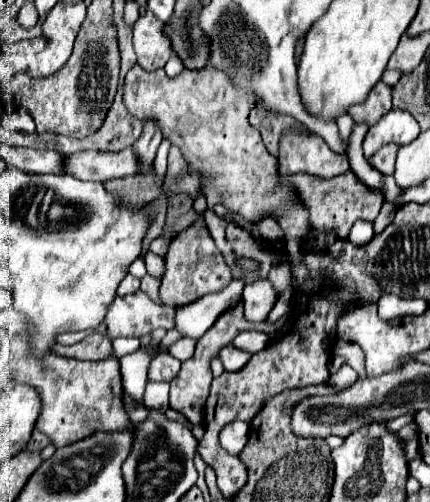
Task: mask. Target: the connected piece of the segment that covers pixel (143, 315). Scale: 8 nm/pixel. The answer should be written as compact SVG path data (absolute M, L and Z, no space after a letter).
M137 290L127 296L115 296L105 320L95 332L113 340L119 336L143 338L155 328L173 328L173 308L159 306L145 292Z

